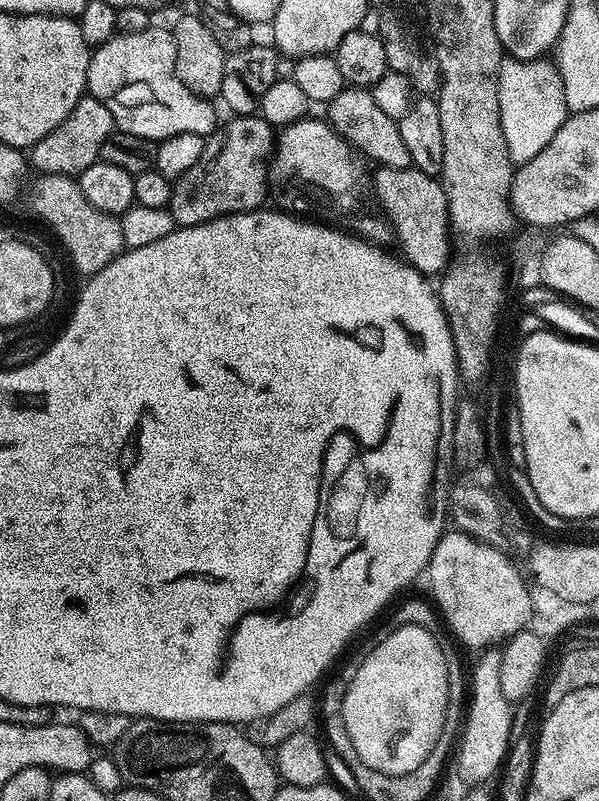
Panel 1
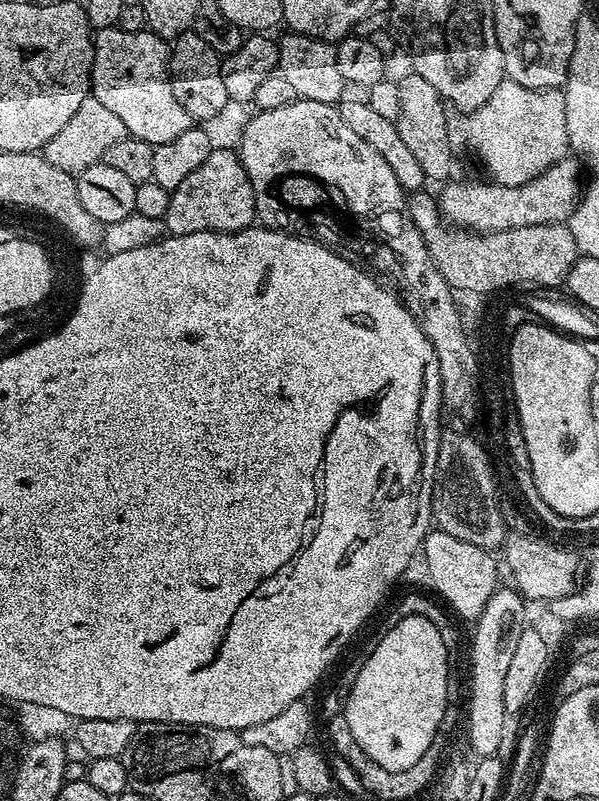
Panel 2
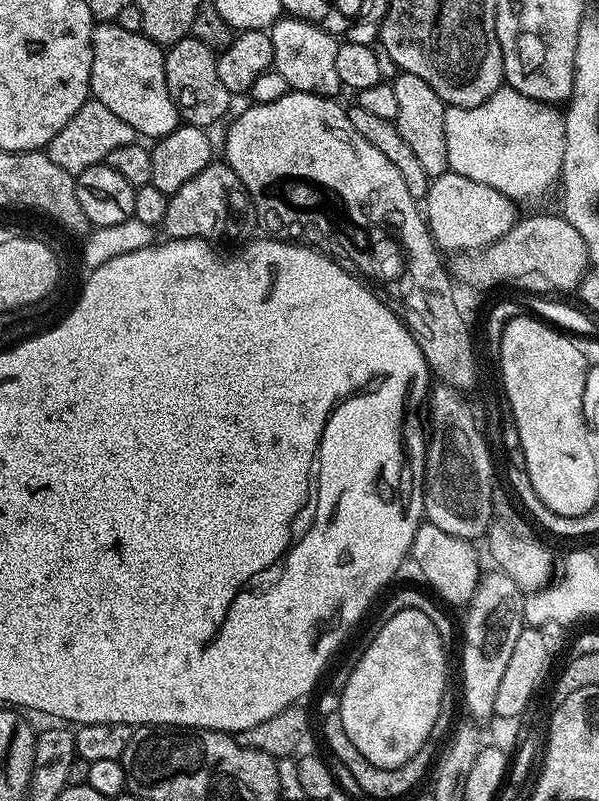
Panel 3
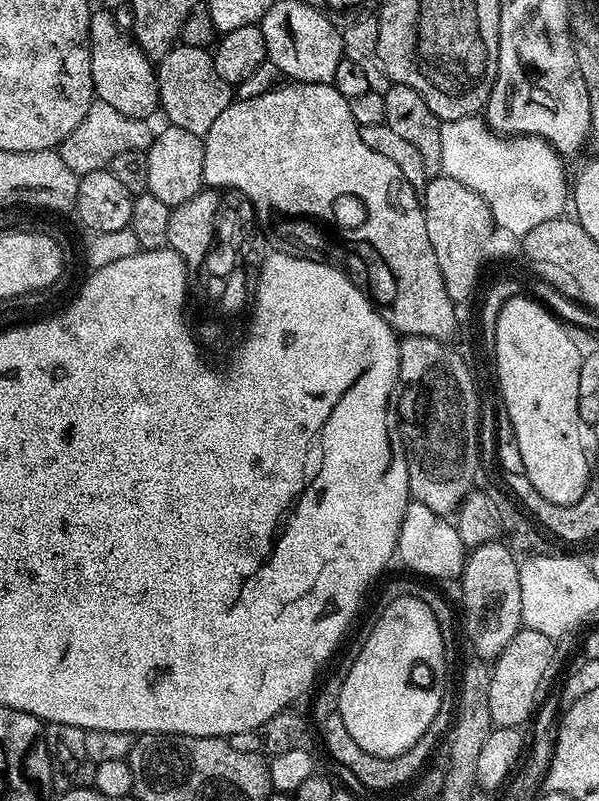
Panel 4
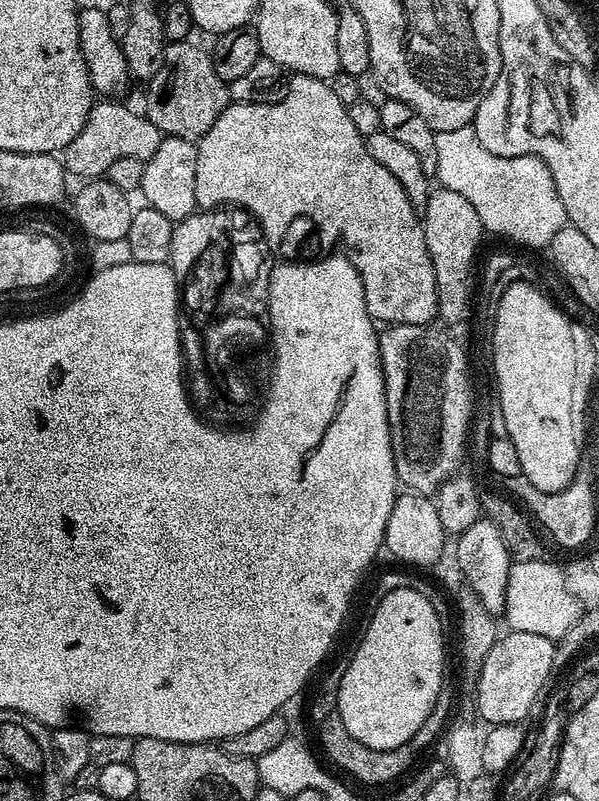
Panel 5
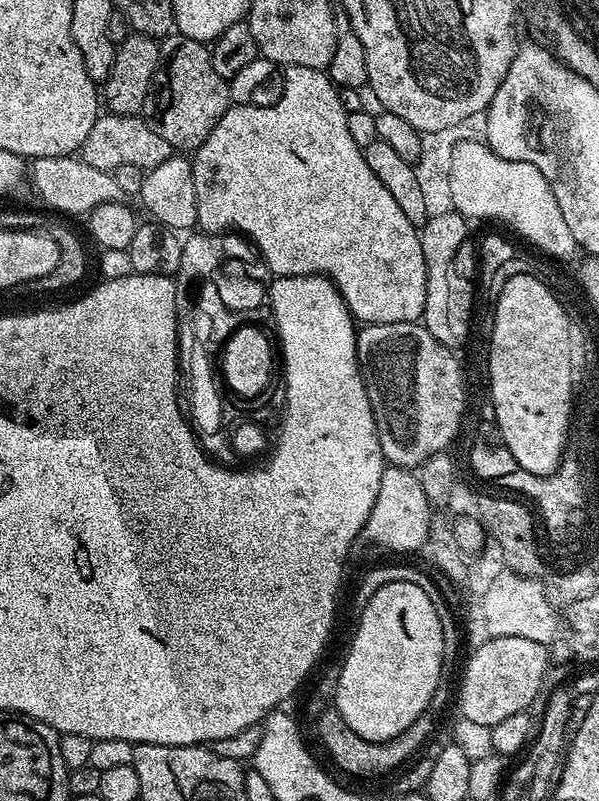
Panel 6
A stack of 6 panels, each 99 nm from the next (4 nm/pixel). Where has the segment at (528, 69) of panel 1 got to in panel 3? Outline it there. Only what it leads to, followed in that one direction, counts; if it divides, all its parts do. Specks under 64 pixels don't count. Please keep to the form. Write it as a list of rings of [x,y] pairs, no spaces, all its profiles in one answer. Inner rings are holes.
[[[502,86],[477,108],[445,107],[446,150],[451,171],[494,186],[513,202],[532,200],[560,179],[564,117],[557,109]]]

